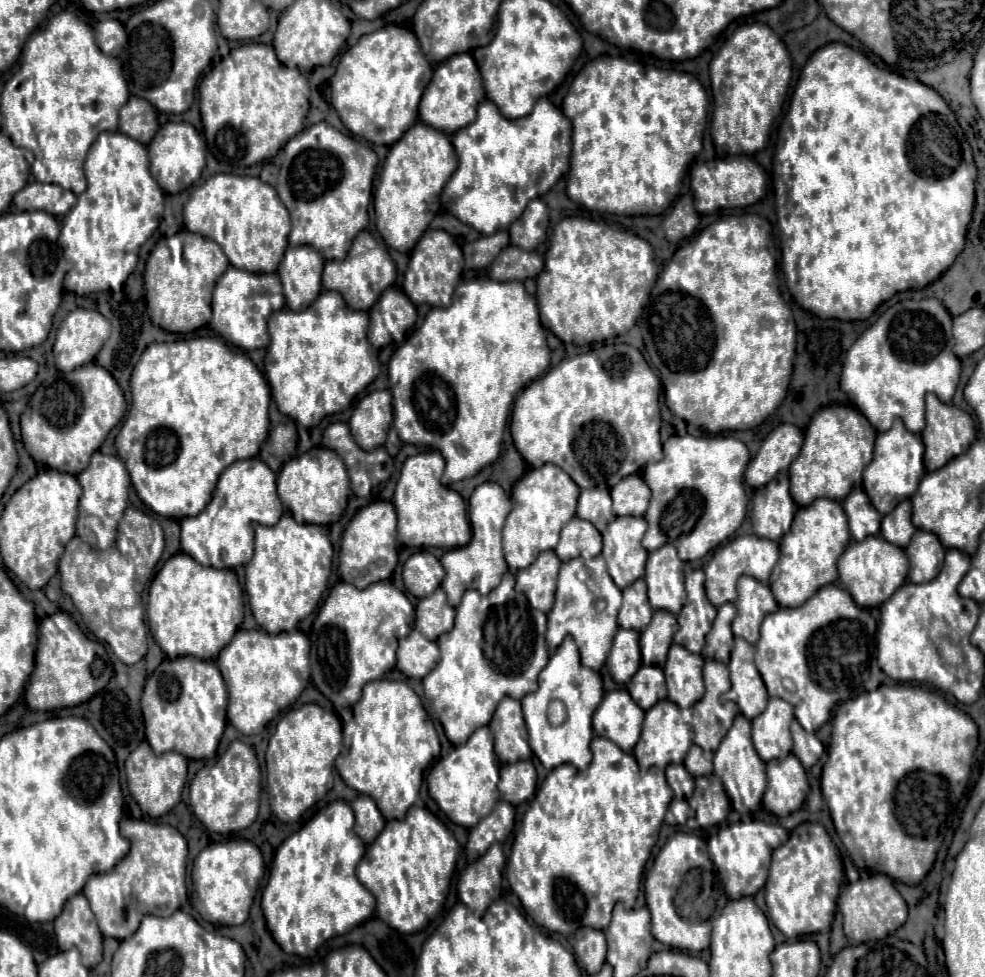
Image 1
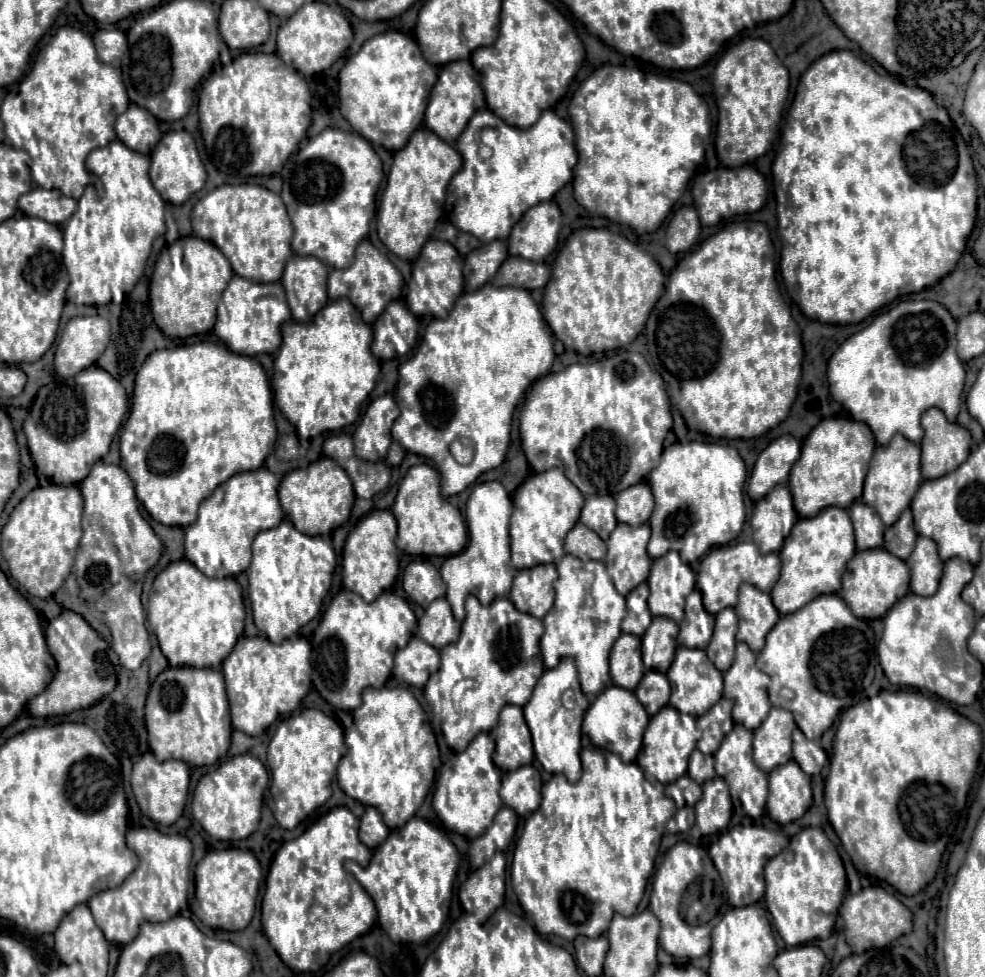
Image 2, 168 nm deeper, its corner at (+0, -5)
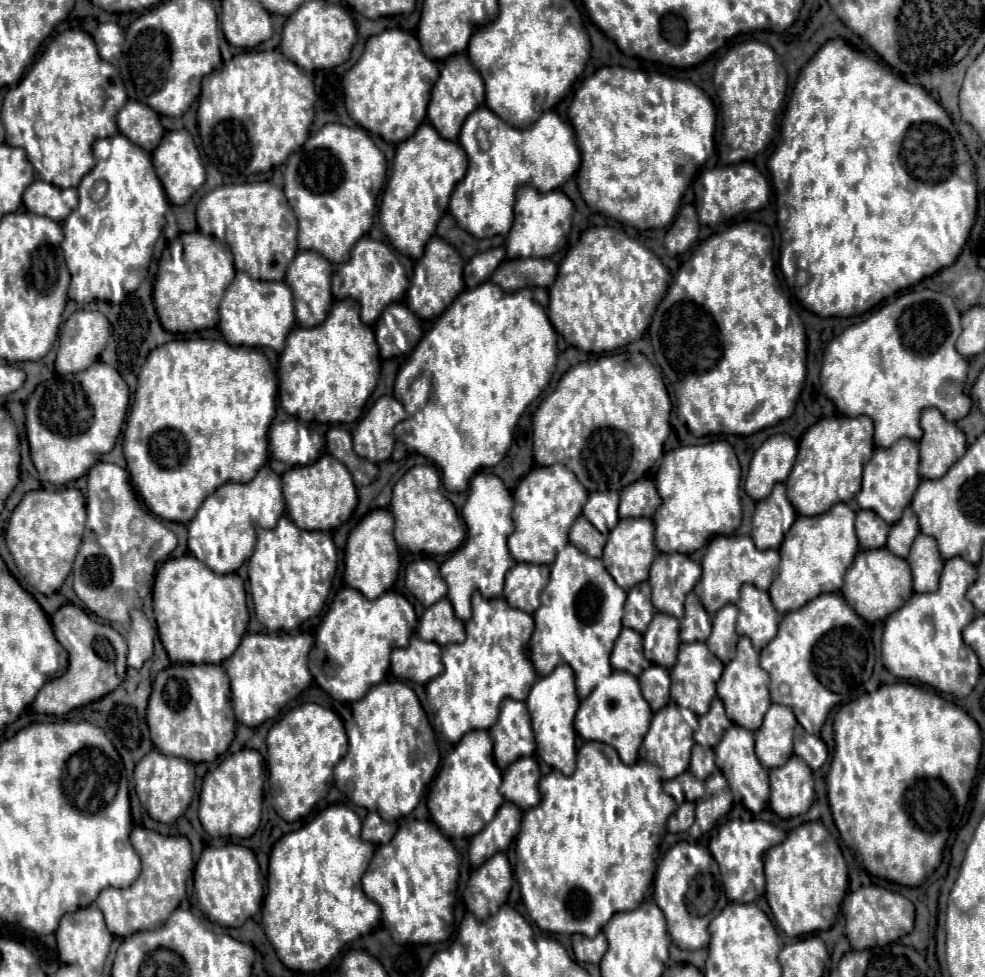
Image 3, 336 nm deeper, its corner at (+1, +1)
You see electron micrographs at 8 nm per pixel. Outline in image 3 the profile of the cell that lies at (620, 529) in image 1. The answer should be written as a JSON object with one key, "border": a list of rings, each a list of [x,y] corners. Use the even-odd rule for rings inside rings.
{"border":[[[639,517],[639,519],[621,519],[617,523],[617,527],[611,531],[601,559],[603,559],[605,569],[617,581],[617,585],[621,585],[625,591],[631,589],[633,585],[641,583],[641,581],[647,581],[651,563],[655,559],[655,541],[653,541],[653,535],[655,535],[655,525],[653,525],[651,519],[645,519],[645,517]]]}

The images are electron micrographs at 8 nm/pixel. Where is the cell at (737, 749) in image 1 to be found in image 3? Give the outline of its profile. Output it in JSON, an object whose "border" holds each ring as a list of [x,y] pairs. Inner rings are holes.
{"border":[[[731,725],[723,739],[719,741],[719,745],[715,747],[715,753],[717,753],[717,765],[719,769],[723,771],[723,775],[727,777],[729,781],[729,787],[741,795],[741,801],[743,805],[751,811],[751,813],[759,813],[763,811],[768,805],[770,785],[769,775],[767,775],[767,769],[761,767],[757,755],[755,755],[755,749],[753,749],[753,733],[739,727],[739,725]]]}

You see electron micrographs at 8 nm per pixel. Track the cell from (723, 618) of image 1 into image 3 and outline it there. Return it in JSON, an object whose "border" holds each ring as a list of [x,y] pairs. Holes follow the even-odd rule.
{"border":[[[729,603],[723,609],[719,609],[717,615],[713,617],[713,631],[709,635],[709,641],[705,641],[709,645],[709,651],[717,655],[723,663],[729,663],[735,653],[735,645],[739,639],[735,631],[735,621],[737,621],[737,607]]]}

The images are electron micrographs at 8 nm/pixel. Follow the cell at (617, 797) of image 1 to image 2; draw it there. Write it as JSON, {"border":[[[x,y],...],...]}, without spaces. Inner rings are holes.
{"border":[[[590,745],[582,749],[582,769],[584,775],[578,785],[572,785],[564,775],[554,775],[542,787],[542,803],[524,823],[510,869],[514,893],[536,931],[568,941],[578,935],[604,935],[614,911],[622,915],[636,913],[648,877],[655,870],[666,821],[676,813],[676,803],[664,793],[664,785],[648,781],[638,763],[624,763],[618,755]]]}

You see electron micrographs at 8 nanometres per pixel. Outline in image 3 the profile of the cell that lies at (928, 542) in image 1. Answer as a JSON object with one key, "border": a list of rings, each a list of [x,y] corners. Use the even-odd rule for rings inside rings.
{"border":[[[919,533],[913,541],[913,549],[907,557],[907,563],[913,571],[913,589],[915,593],[933,593],[939,585],[939,575],[943,569],[943,559],[933,537]]]}

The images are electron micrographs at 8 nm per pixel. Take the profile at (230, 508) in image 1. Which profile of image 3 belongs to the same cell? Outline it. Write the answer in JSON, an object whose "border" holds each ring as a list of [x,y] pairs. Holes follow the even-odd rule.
{"border":[[[265,465],[253,481],[245,485],[225,483],[203,501],[195,519],[189,523],[189,551],[215,573],[235,573],[253,553],[257,527],[273,529],[283,515],[283,509],[281,477]]]}

